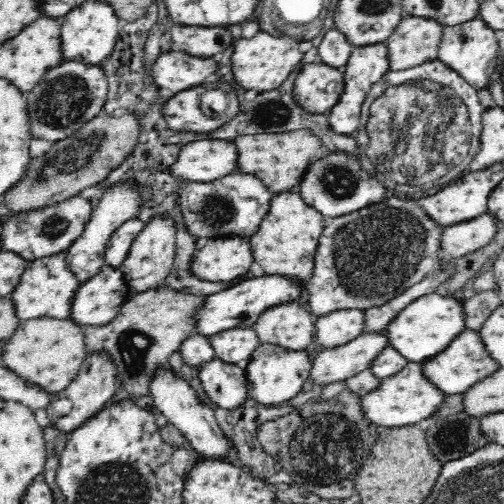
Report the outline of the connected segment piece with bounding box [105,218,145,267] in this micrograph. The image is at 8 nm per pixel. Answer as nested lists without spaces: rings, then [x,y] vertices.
[[[134,218],[121,224],[112,234],[105,252],[105,264],[121,267],[130,252],[131,244],[144,228],[144,222]]]

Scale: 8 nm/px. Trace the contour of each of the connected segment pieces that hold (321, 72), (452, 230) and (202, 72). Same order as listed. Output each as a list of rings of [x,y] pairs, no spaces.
[[[322,62],[302,66],[293,95],[298,104],[312,114],[328,113],[344,94],[344,72]]]
[[[486,212],[477,218],[459,222],[444,228],[442,249],[447,256],[460,258],[488,246],[500,228],[496,214]]]
[[[172,50],[156,60],[150,75],[156,86],[178,94],[194,86],[200,87],[218,68],[220,63],[214,57],[195,57]]]

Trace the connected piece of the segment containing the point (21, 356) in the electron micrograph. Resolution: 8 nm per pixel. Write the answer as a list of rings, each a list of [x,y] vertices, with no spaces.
[[[44,317],[24,321],[16,332],[5,340],[6,358],[2,364],[18,371],[22,378],[52,394],[60,392],[76,378],[86,358],[86,339],[83,327],[72,317],[65,319]]]

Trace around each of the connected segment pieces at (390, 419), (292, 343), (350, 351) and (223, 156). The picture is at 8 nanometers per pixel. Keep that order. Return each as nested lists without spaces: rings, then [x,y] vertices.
[[[409,361],[396,376],[382,379],[382,386],[370,394],[362,395],[362,409],[377,426],[396,428],[400,426],[426,424],[442,408],[449,394],[440,389],[426,375],[424,365]]]
[[[296,302],[262,312],[253,329],[261,343],[274,344],[291,351],[308,351],[315,336],[312,312],[302,309]]]
[[[386,329],[364,331],[358,338],[333,348],[318,352],[312,362],[310,380],[326,386],[334,381],[347,380],[351,376],[370,369],[382,350],[390,347]]]
[[[198,140],[183,147],[173,172],[186,183],[213,182],[237,172],[240,160],[233,140]]]

